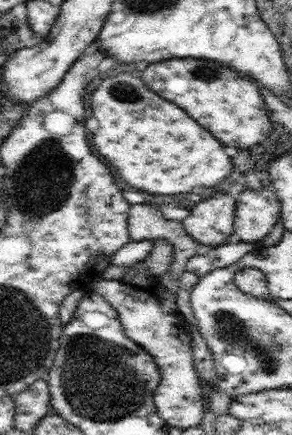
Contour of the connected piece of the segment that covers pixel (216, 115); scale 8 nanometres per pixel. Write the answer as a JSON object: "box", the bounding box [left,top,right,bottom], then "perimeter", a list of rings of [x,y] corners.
{"box":[141,58,273,150],"perimeter":[[[192,58],[150,63],[141,74],[144,84],[166,100],[176,102],[222,144],[250,150],[272,132],[273,117],[264,102],[261,88],[242,71],[212,59]]]}

